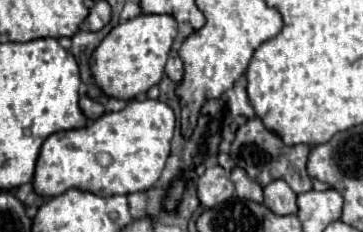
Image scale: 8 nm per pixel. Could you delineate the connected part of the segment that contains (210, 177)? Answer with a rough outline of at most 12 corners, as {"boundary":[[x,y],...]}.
{"boundary":[[221,165],[207,167],[197,179],[197,197],[215,207],[233,195]]}

